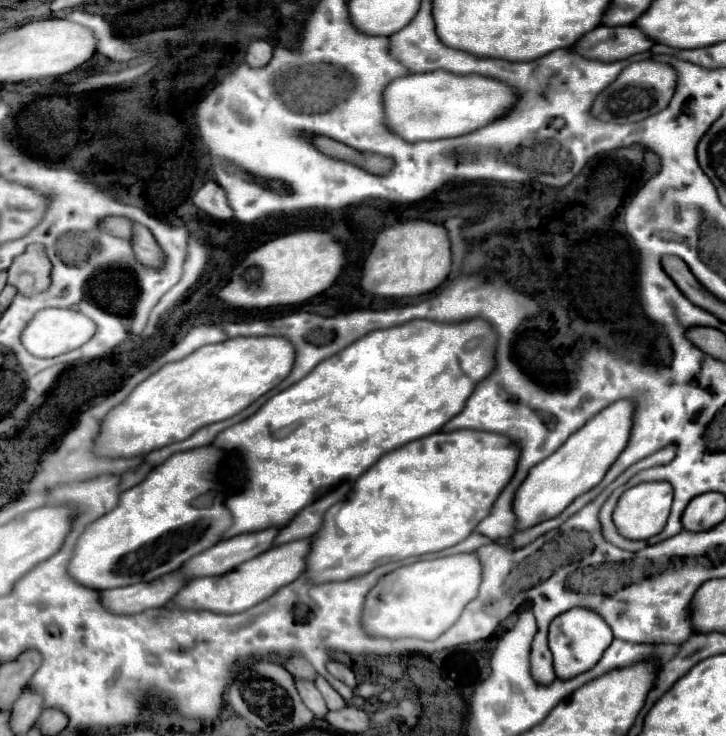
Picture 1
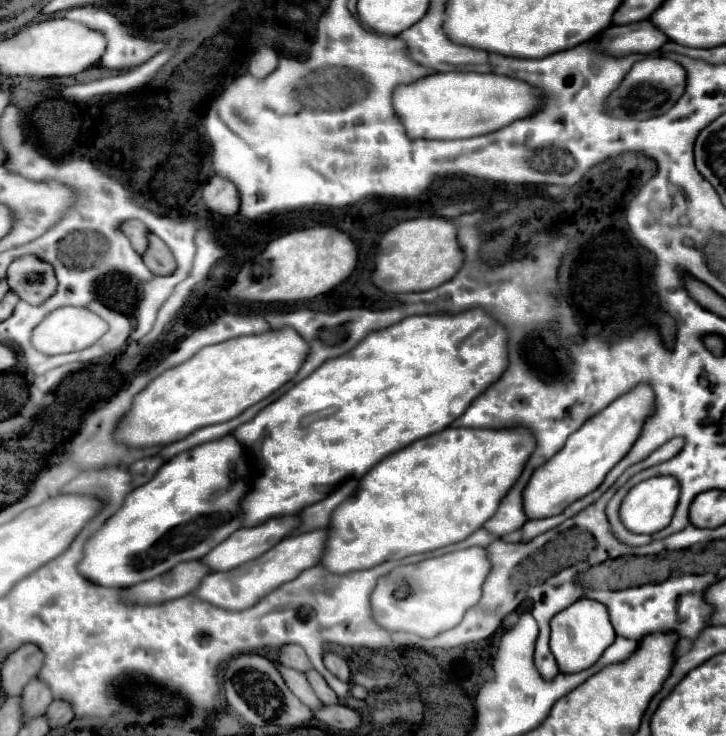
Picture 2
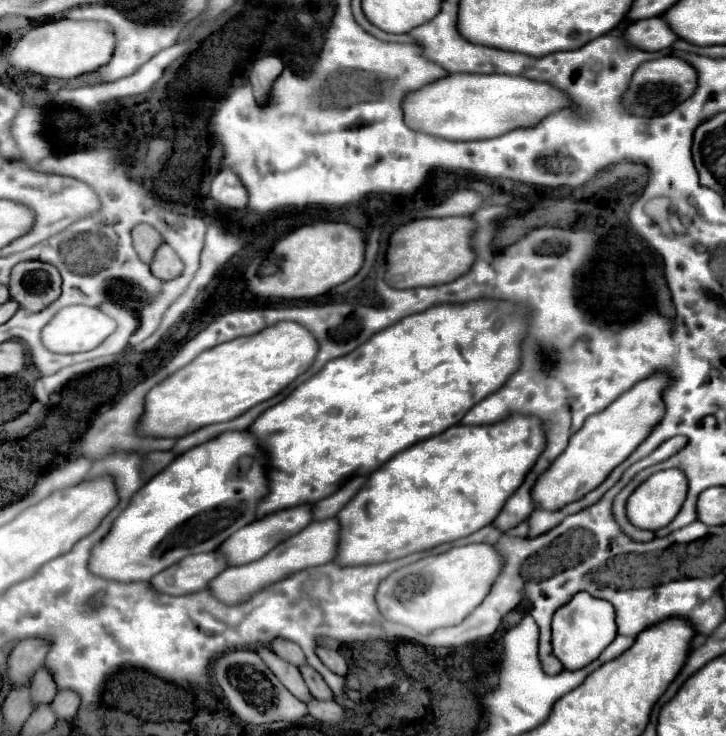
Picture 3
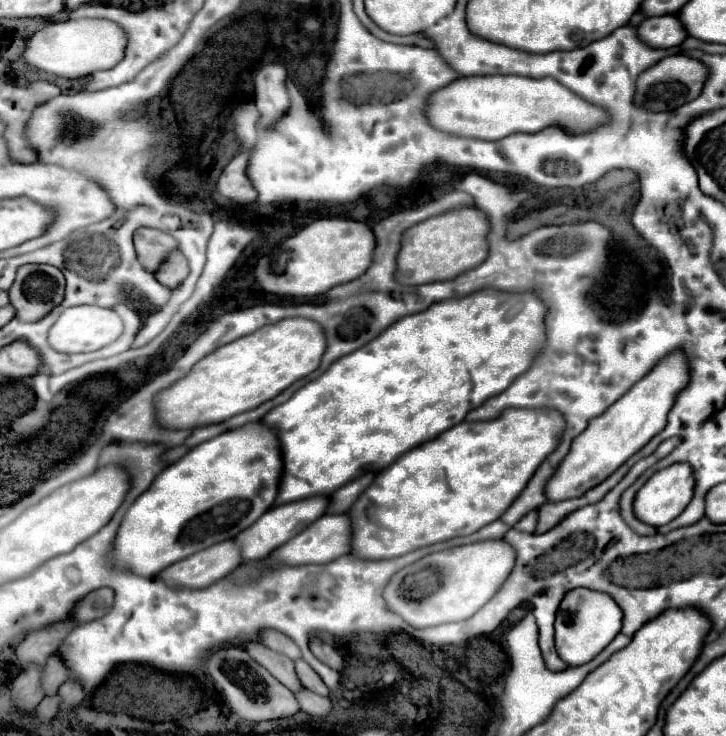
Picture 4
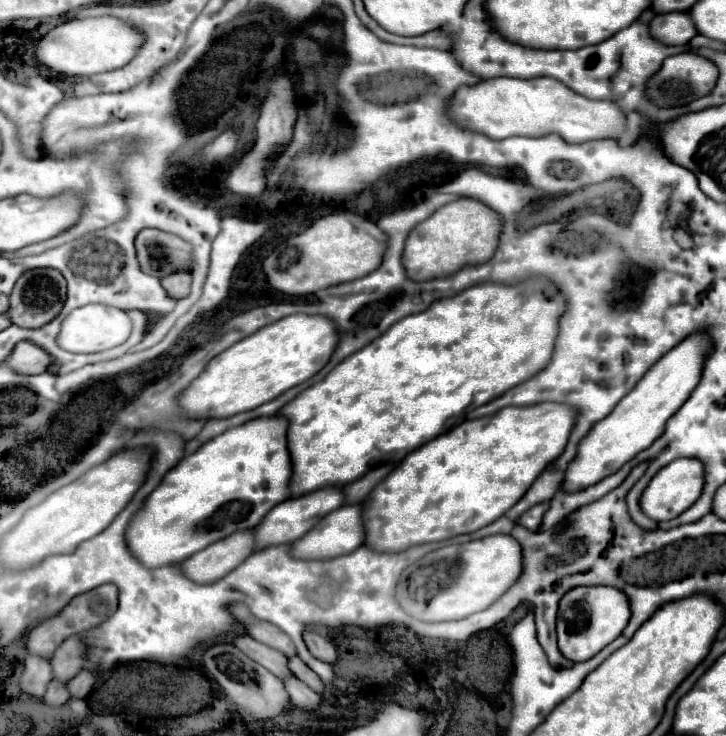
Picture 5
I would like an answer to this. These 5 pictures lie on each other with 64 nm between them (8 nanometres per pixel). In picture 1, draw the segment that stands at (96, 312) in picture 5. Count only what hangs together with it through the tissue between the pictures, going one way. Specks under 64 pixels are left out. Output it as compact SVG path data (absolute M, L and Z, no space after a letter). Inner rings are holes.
M48 308L44 312L38 312L30 320L28 328L24 330L22 340L24 340L24 348L28 348L28 352L32 352L34 356L54 358L54 356L66 354L66 352L76 350L82 344L86 344L96 334L96 328L98 326L78 310L72 310L72 308Z

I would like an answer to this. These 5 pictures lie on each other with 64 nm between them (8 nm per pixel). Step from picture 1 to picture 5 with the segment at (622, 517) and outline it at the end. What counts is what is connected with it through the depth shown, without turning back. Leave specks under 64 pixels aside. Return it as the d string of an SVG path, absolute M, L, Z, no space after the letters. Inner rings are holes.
M676 458L674 462L670 462L668 466L664 466L648 484L648 488L642 494L640 506L642 510L656 522L664 522L664 520L672 520L676 518L680 512L688 510L702 494L704 490L704 464L702 460L694 460L694 458Z

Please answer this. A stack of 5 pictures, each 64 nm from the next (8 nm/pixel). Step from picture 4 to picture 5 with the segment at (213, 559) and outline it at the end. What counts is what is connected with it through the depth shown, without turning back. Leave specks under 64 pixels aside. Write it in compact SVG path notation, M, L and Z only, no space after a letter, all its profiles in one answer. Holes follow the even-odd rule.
M246 528L196 552L196 556L190 556L182 562L182 570L190 580L196 580L198 584L208 584L232 572L254 552L254 548L254 528Z

